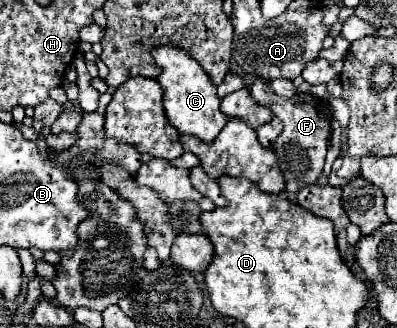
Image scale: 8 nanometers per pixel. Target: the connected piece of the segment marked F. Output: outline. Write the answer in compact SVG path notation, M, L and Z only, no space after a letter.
M256 79L252 85L250 85L250 95L266 105L274 117L278 117L282 123L284 123L284 131L280 135L280 139L276 141L276 147L274 147L274 153L278 155L278 167L282 169L284 173L284 179L286 179L286 197L290 201L296 199L296 191L302 187L302 185L312 185L316 183L318 175L322 173L322 167L324 167L324 159L326 159L326 149L328 149L328 141L330 141L330 119L332 119L332 113L330 113L330 107L324 99L318 99L310 93L296 93L292 97L278 97L266 79Z

